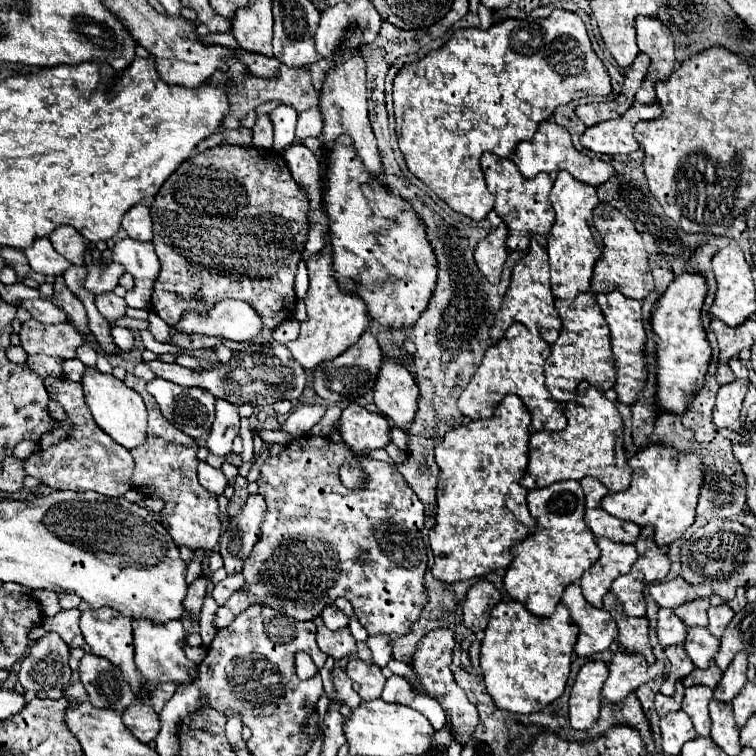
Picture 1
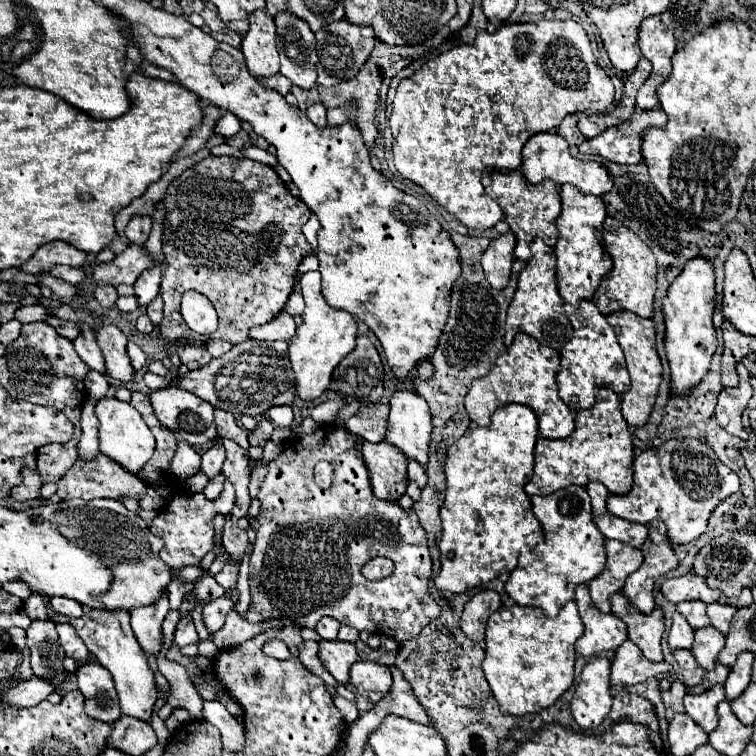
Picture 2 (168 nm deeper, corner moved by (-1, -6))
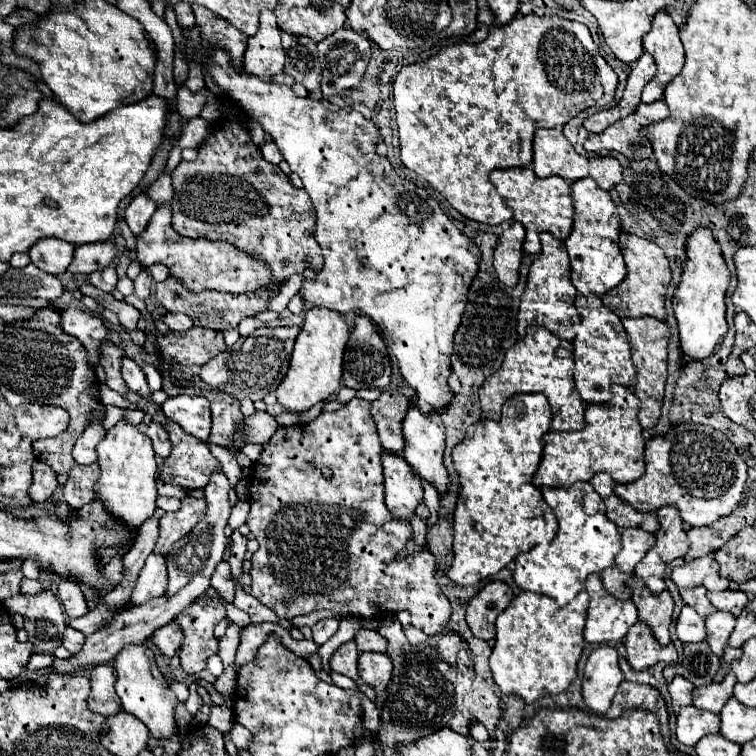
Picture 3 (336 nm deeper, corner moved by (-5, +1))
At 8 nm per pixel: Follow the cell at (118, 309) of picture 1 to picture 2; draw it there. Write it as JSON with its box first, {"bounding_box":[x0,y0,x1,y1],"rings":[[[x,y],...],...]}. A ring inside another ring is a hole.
{"bounding_box":[95,286,117,308],"rings":[[[97,286],[95,288],[95,298],[103,308],[115,308],[117,302],[117,290],[115,288],[107,288],[107,286]]]}

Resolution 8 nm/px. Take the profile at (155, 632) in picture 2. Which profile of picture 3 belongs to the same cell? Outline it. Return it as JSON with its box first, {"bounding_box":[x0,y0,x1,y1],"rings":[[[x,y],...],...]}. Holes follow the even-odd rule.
{"bounding_box":[133,553,167,605],"rings":[[[151,553],[139,571],[137,585],[133,589],[133,605],[141,605],[151,597],[161,597],[167,589],[167,565],[165,557],[159,553]]]}

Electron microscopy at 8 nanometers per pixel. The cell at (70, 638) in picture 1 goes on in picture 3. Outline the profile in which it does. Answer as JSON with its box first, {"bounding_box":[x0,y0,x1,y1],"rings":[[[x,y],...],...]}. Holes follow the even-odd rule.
{"bounding_box":[61,627,85,655],"rings":[[[71,627],[65,629],[63,639],[61,639],[61,645],[63,645],[71,655],[77,655],[77,653],[81,651],[83,643],[85,643],[85,635],[83,635],[83,633],[79,633],[79,631],[71,629]]]}

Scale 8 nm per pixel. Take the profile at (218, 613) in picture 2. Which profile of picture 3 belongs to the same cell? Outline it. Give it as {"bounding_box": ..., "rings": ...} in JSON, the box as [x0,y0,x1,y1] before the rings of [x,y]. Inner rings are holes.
{"bounding_box":[175,595,225,675],"rings":[[[207,595],[197,597],[179,613],[179,617],[175,617],[183,631],[179,659],[181,669],[187,675],[207,669],[207,659],[217,655],[219,639],[213,635],[213,629],[221,619],[225,619],[225,605]]]}

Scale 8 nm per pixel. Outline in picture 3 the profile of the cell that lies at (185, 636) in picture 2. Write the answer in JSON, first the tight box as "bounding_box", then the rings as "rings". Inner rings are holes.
{"bounding_box":[151,623,183,659],"rings":[[[169,623],[169,625],[165,625],[163,629],[157,629],[157,631],[151,635],[151,641],[155,643],[155,647],[159,649],[159,653],[161,653],[163,657],[171,659],[171,657],[177,653],[181,641],[183,641],[183,633],[181,633],[181,629],[177,627],[177,623]]]}

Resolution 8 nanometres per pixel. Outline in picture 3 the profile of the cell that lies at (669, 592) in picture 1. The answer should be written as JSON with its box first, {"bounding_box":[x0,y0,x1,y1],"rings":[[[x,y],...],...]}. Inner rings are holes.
{"bounding_box":[671,555,731,591],"rings":[[[703,555],[681,567],[675,567],[671,579],[679,589],[705,587],[709,591],[725,591],[731,585],[729,579],[723,579],[719,575],[719,563],[713,555]]]}

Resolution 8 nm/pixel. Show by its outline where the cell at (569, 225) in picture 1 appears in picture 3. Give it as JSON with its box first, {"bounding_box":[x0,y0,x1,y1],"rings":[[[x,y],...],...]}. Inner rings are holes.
{"bounding_box":[565,179,625,295],"rings":[[[579,179],[571,183],[575,201],[575,223],[571,235],[565,239],[565,247],[571,257],[571,281],[581,295],[605,295],[617,287],[625,275],[625,261],[619,249],[621,217],[611,195],[601,189],[593,179]]]}

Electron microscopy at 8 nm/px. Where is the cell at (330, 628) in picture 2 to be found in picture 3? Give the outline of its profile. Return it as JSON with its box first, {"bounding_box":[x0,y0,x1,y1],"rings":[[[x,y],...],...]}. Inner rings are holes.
{"bounding_box":[311,619,339,645],"rings":[[[321,619],[319,623],[315,623],[311,629],[313,629],[313,641],[317,645],[323,645],[327,639],[331,639],[335,635],[339,627],[339,621],[337,619]]]}

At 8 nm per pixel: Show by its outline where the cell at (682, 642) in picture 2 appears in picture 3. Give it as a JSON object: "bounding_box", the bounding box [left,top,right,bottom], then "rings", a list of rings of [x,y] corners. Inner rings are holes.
{"bounding_box":[677,605,707,643],"rings":[[[689,605],[681,609],[681,615],[677,619],[677,637],[683,643],[695,643],[695,641],[705,641],[707,631],[705,631],[705,619]]]}

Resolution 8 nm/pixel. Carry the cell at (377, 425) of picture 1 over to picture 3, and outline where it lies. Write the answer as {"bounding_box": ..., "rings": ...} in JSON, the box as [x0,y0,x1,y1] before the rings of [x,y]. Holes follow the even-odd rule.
{"bounding_box":[383,453,423,521],"rings":[[[383,453],[385,503],[391,515],[399,521],[411,521],[415,507],[423,501],[423,485],[411,473],[411,467],[401,457]]]}

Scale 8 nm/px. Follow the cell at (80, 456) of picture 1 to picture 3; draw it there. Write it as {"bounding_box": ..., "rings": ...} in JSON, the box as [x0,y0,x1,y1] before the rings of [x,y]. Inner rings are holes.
{"bounding_box":[63,465,99,512],"rings":[[[75,465],[69,473],[69,479],[63,487],[65,501],[69,505],[70,511],[75,512],[87,503],[93,501],[93,485],[99,479],[99,465]]]}

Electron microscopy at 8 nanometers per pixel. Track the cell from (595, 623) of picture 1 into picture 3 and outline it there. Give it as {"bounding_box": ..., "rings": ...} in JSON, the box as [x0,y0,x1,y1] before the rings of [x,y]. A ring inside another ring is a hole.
{"bounding_box":[585,575,637,645],"rings":[[[599,575],[587,577],[585,591],[591,597],[587,623],[585,623],[585,641],[593,645],[621,641],[629,627],[637,623],[637,607],[631,599],[615,599],[609,595],[601,583]]]}

